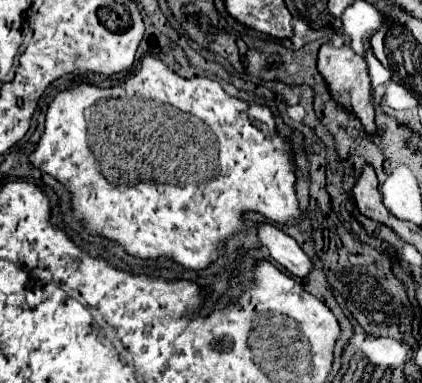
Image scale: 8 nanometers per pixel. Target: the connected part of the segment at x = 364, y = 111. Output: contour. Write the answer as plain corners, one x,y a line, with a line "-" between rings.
323,44
319,50
319,60
317,68
325,82
331,88
333,100
343,104
347,110
351,110
365,126
365,132
375,134
375,104
371,98
371,80
369,80
369,70
363,54
357,54
349,44
343,44
341,48
335,48
333,44

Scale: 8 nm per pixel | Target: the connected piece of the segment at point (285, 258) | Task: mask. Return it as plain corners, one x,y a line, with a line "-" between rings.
259,224
257,236
269,250
271,258
275,258
281,266
285,266
293,276
307,278
311,274
313,260
299,248
299,244
289,234
271,224

